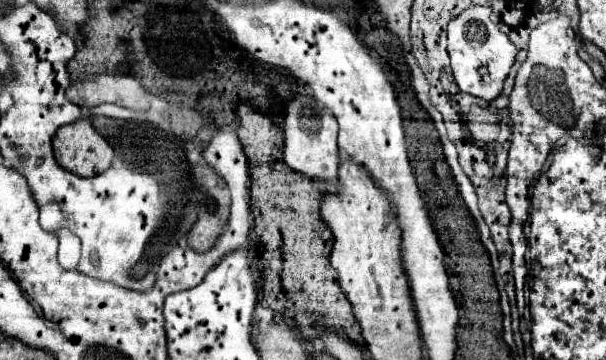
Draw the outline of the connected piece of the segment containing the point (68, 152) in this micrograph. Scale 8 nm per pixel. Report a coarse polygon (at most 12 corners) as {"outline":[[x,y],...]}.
{"outline":[[89,119],[61,127],[55,159],[79,177],[111,167],[115,151]]}

